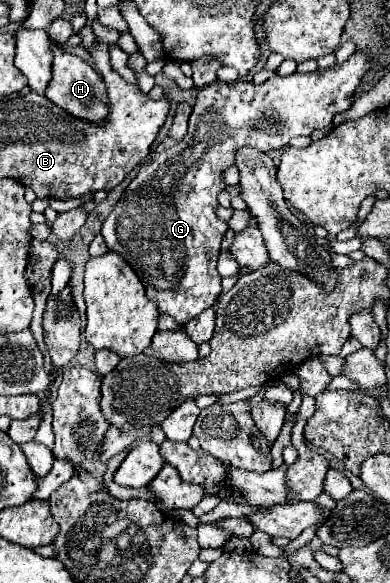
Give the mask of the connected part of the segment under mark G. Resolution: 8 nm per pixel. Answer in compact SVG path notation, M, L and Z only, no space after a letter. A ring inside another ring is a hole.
M354 53L344 65L332 65L330 69L326 71L314 71L314 73L308 73L308 75L302 75L302 73L294 73L290 77L280 77L280 75L274 75L270 77L266 83L262 85L254 85L250 81L236 81L236 83L212 83L204 89L200 89L200 95L194 103L194 111L190 115L190 123L188 123L188 133L184 139L174 139L174 137L166 137L162 143L158 143L158 147L150 153L150 157L142 163L142 167L138 169L136 177L130 181L130 185L126 187L124 195L120 197L120 201L116 203L114 211L108 215L108 219L104 221L102 225L102 237L108 245L108 249L114 249L118 251L120 255L124 255L124 259L128 259L128 263L132 265L132 269L138 273L138 277L142 279L144 287L146 287L146 297L156 301L158 305L158 313L166 313L170 317L174 317L180 325L186 325L192 317L196 317L200 311L212 307L216 303L216 297L220 295L220 273L216 271L216 261L218 261L218 255L220 255L220 241L224 237L224 231L226 231L226 223L222 219L218 219L216 215L216 209L218 209L218 195L222 191L226 191L226 183L222 179L222 173L234 165L234 155L240 147L254 147L258 151L272 151L272 149L280 149L280 147L286 147L290 143L292 137L298 137L298 135L310 135L312 131L316 129L322 129L322 127L328 127L334 119L336 113L342 113L346 109L350 109L353 100L348 98L348 95L356 89L356 85L360 83L362 75L368 71L368 61L366 61L366 55L362 53Z

